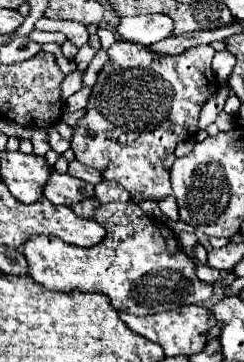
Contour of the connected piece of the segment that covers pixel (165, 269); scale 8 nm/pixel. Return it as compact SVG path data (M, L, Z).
M135 201L101 205L99 209L95 209L95 221L99 221L107 229L107 237L99 245L89 249L67 245L57 237L31 237L31 241L27 241L27 245L23 247L23 255L29 263L29 275L51 291L71 293L77 289L81 293L103 293L109 297L111 305L117 311L141 315L141 317L161 311L171 311L177 309L179 305L203 303L213 295L213 285L197 277L195 261L181 249L173 231L163 221L145 215Z

